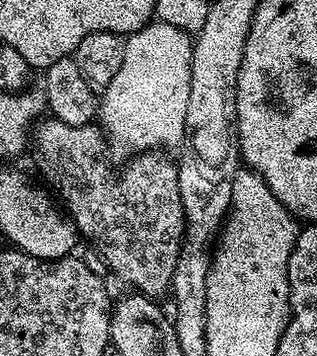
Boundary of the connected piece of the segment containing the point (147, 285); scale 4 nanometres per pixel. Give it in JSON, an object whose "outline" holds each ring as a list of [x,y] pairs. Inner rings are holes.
{"outline":[[[44,118],[39,121],[32,129],[30,137],[30,153],[36,159],[36,168],[44,175],[42,178],[45,185],[54,187],[60,191],[59,199],[62,201],[63,207],[66,209],[67,215],[70,217],[73,224],[76,225],[77,233],[81,237],[84,236],[90,243],[96,247],[96,252],[102,259],[108,263],[108,268],[116,276],[121,276],[126,283],[129,284],[129,289],[135,290],[137,293],[151,296],[153,298],[160,298],[160,295],[169,291],[172,282],[172,271],[176,265],[176,258],[180,250],[181,243],[184,238],[184,211],[182,210],[182,198],[178,194],[178,170],[176,169],[177,161],[172,160],[171,155],[165,154],[160,150],[153,150],[151,152],[142,152],[131,157],[132,160],[120,173],[115,176],[114,173],[108,172],[108,168],[99,160],[100,147],[106,144],[106,136],[103,131],[95,123],[87,124],[86,126],[66,126],[66,122],[55,118]]]}

